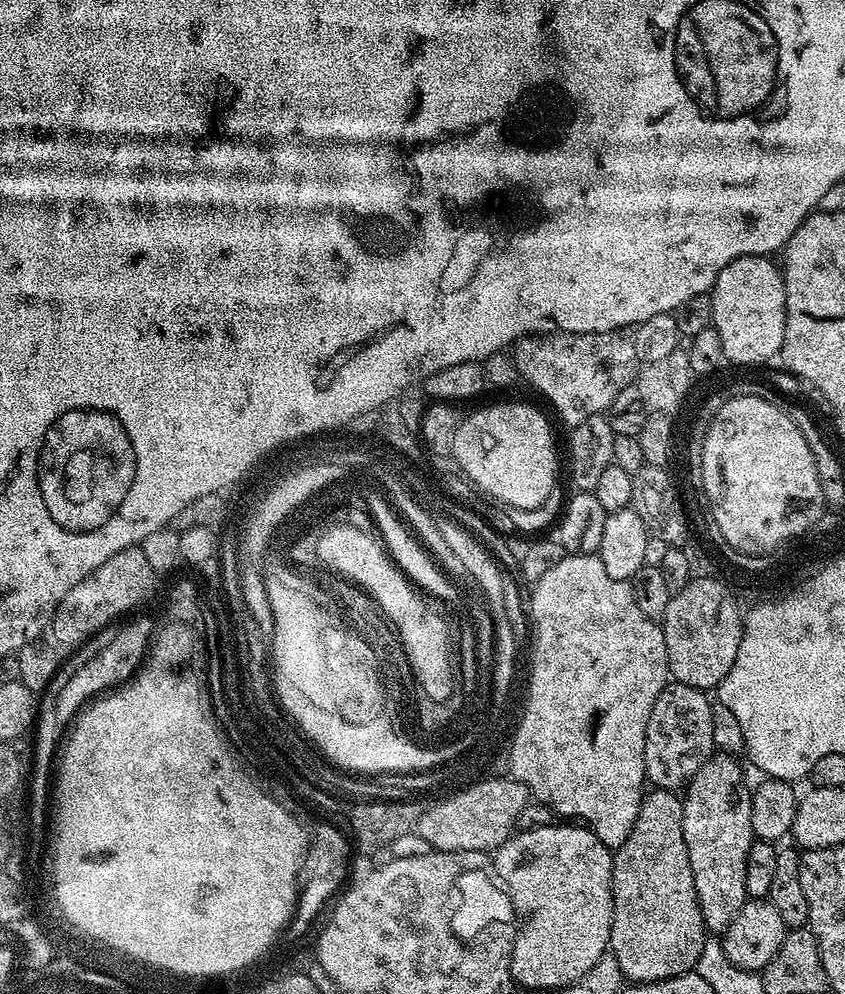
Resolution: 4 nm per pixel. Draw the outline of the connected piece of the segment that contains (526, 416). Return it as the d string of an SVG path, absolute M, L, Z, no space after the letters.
M492 404L489 408L475 409L476 417L457 428L455 454L466 469L466 474L474 477L474 482L482 485L480 490L485 497L510 506L529 508L540 500L546 504L551 491L558 486L556 480L556 440L552 437L552 428L548 420L536 408L528 404Z

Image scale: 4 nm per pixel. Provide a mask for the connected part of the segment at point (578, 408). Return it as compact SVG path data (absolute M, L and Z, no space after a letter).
M550 332L521 336L515 341L510 357L525 380L528 379L546 399L552 408L568 423L575 426L586 422L586 418L599 416L611 409L614 401L633 383L637 374L635 342L631 335L618 332Z

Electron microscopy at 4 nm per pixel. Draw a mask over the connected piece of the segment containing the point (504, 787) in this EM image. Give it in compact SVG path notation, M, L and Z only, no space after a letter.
M488 779L485 784L465 792L456 800L441 799L442 802L426 809L419 815L417 831L426 842L437 852L475 852L491 853L505 844L516 828L518 814L522 814L522 806L530 802L528 790L520 790L520 798L512 798L512 779Z

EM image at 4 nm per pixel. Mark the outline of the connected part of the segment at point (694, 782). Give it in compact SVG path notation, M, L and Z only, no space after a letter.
M714 754L694 774L683 793L684 809L682 810L682 838L686 838L686 854L690 858L690 870L694 874L694 890L698 898L698 906L702 910L705 929L712 934L723 934L738 918L738 910L742 910L744 901L749 899L746 890L746 862L750 854L750 846L754 843L752 823L750 822L750 806L752 794L749 785L744 785L744 776L728 754Z

